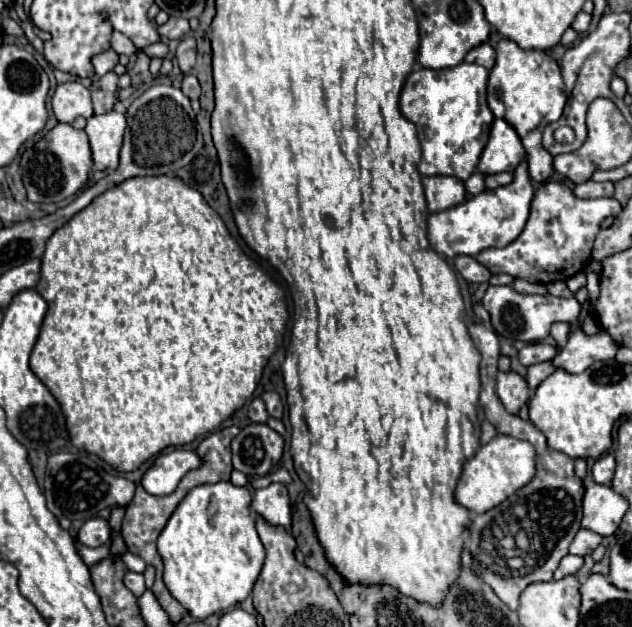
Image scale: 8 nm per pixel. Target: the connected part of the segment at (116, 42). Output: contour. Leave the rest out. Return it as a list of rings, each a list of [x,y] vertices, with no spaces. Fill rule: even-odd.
[[[112,32],[110,48],[116,50],[118,54],[126,54],[126,56],[130,56],[130,54],[136,52],[136,46],[132,44],[132,40],[128,40],[128,38],[126,38],[124,34],[120,34],[120,32]]]

